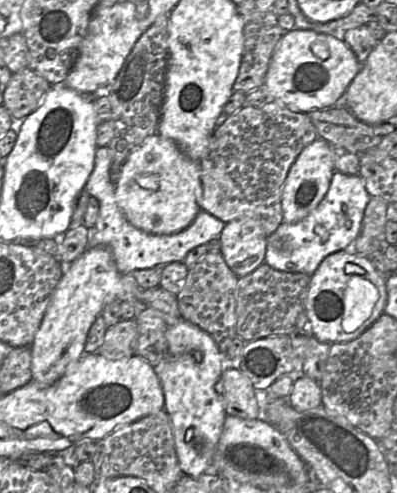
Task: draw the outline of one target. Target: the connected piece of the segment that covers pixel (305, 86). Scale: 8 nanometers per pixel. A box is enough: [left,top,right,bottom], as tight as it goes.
[264,29,361,113]

